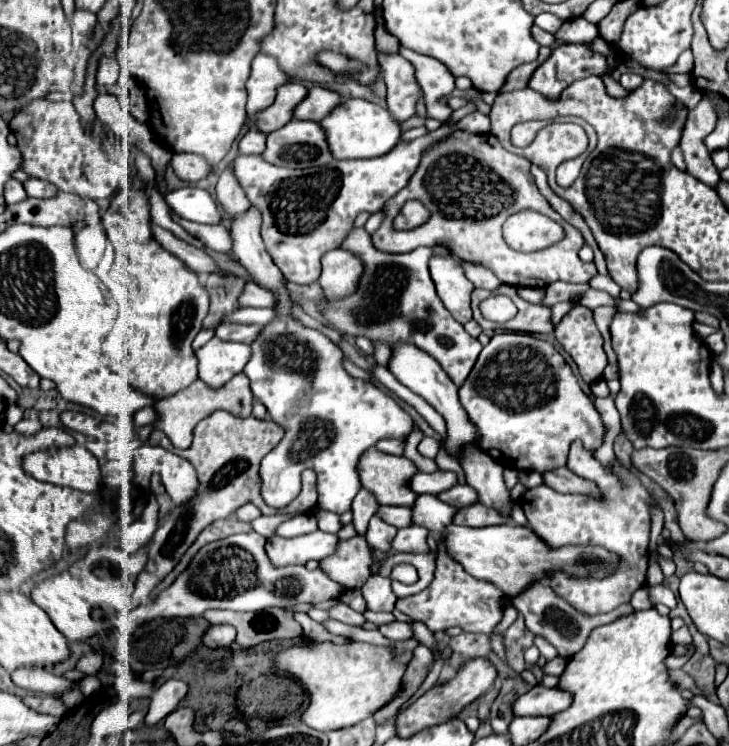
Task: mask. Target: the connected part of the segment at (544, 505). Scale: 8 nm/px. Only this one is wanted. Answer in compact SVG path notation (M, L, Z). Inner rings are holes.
M579 441L571 445L567 467L597 485L599 495L563 495L545 485L527 489L521 497L521 507L529 521L529 527L551 547L563 545L601 545L617 555L621 555L619 571L607 579L571 579L563 573L551 573L549 585L551 589L567 599L577 611L587 615L607 613L617 609L623 603L631 601L631 595L645 585L647 561L649 561L649 533L651 533L651 507L657 507L657 501L649 495L649 491L639 485L629 485L625 475L633 475L619 459L615 459L609 467L595 459L595 451L585 449ZM605 515L615 519L615 531L605 531Z

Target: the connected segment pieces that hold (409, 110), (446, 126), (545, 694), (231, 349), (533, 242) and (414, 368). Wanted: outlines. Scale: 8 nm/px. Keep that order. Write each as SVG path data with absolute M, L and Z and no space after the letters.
M377 51L377 61L385 71L387 107L391 115L401 123L415 115L415 105L421 97L421 87L415 79L415 71L411 63L399 53Z
M475 111L457 123L443 123L439 129L429 131L427 135L411 141L411 143L399 143L391 149L391 153L375 159L357 159L357 161L331 161L327 167L311 167L311 169L287 169L267 163L261 155L239 155L233 161L235 177L239 179L241 187L245 189L249 201L263 211L263 225L261 225L261 237L265 241L267 253L271 255L273 263L281 269L285 281L299 283L299 285L311 285L321 275L321 257L341 247L343 239L353 229L355 217L361 211L377 213L395 193L399 193L415 173L415 167L419 165L421 153L435 141L455 133L455 131L467 131L467 133L489 133L489 117Z
M543 685L533 687L529 693L521 695L515 701L515 715L517 717L539 717L539 715L555 715L565 711L573 703L573 693L563 691L559 687L547 689Z
M213 335L199 351L199 379L209 387L219 387L227 383L233 375L241 373L251 359L251 347L245 343L223 341Z
M523 209L505 221L503 237L509 247L517 251L533 252L563 239L563 227L547 215Z
M405 341L405 343L395 343L391 347L391 357L387 367L391 369L391 373L405 385L409 387L413 393L421 395L437 413L443 415L443 419L447 421L447 443L445 449L459 459L459 447L463 447L463 443L471 443L477 447L477 431L473 427L473 423L469 423L467 413L463 411L459 397L457 397L457 385L449 379L449 375L441 369L441 365L423 349L419 349L417 345Z

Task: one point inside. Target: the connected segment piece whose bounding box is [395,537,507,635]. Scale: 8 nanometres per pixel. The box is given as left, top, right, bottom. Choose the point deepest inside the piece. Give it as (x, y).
(454, 598)

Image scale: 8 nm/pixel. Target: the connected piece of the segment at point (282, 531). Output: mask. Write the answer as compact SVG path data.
M299 515L291 521L285 521L283 525L279 525L277 535L281 537L297 537L297 535L305 535L305 533L313 533L317 529L317 519L315 515Z

